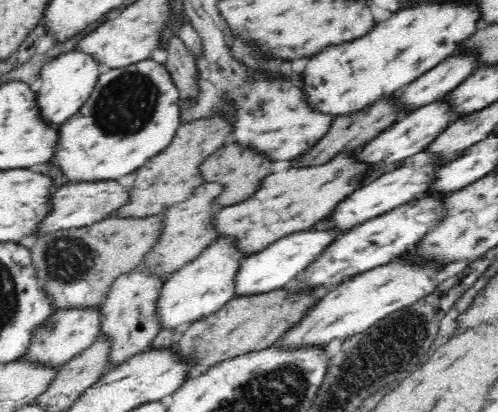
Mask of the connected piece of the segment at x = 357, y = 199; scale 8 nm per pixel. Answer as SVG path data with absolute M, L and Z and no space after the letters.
M426 151L405 158L401 165L392 172L383 174L379 179L373 180L368 184L362 185L346 196L330 216L326 216L322 221L322 230L320 231L338 231L345 233L351 228L361 225L367 220L390 212L393 208L413 201L416 197L421 196L428 184L434 180L436 170L440 166L432 163L432 153Z

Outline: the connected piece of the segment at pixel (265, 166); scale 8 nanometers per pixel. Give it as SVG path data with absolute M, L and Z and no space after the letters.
M228 142L214 151L208 158L202 160L198 171L202 177L202 183L218 183L222 185L222 192L212 198L212 205L218 210L238 204L239 201L248 200L260 188L261 180L272 174L270 169L272 161L264 155L256 153L250 147L244 147L238 143Z

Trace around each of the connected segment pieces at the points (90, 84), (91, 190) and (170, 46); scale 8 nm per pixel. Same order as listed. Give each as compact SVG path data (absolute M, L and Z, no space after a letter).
M70 51L56 56L50 60L39 75L40 88L36 93L36 109L38 115L48 124L62 124L70 116L74 116L78 109L90 96L90 92L96 86L96 80L101 76L103 70L93 61L90 55L82 51Z
M116 180L80 182L80 184L66 184L66 186L60 186L58 190L54 190L54 196L50 198L52 210L50 210L50 214L46 214L46 218L42 220L42 224L40 224L40 234L36 234L35 236L48 234L49 232L87 227L98 221L103 221L106 219L107 215L114 213L116 208L120 208L122 204L126 204L128 198L128 188L125 188L122 184L118 184Z
M175 34L168 40L164 40L164 48L167 53L163 63L172 83L177 86L180 100L188 100L198 96L196 85L197 67L196 58L186 44Z

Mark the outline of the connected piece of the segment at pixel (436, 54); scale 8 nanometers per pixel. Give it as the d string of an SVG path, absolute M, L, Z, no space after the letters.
M446 2L446 4L420 4L416 5L416 8L401 8L388 20L376 24L365 36L326 47L318 52L302 70L304 84L300 85L300 89L304 91L306 103L312 111L332 115L332 118L361 111L382 97L396 94L421 74L428 73L441 64L446 57L456 54L458 44L468 39L477 30L480 20L479 8L473 4Z

